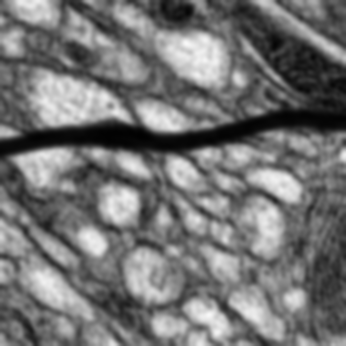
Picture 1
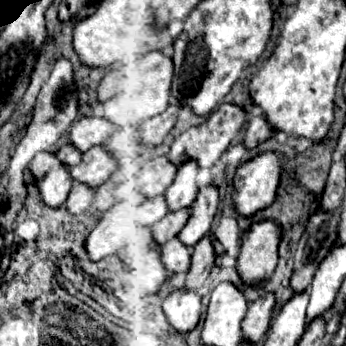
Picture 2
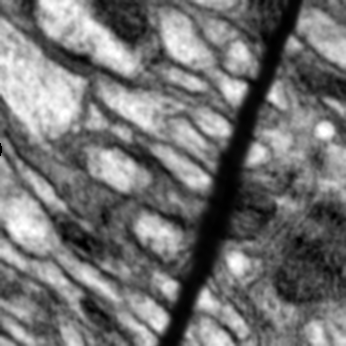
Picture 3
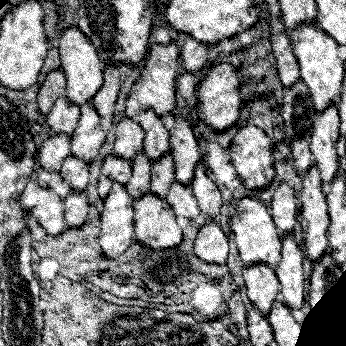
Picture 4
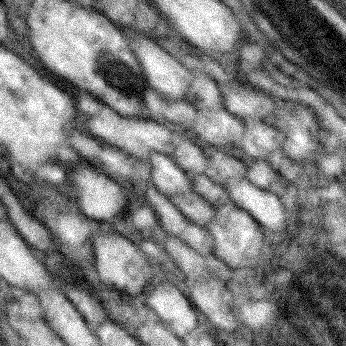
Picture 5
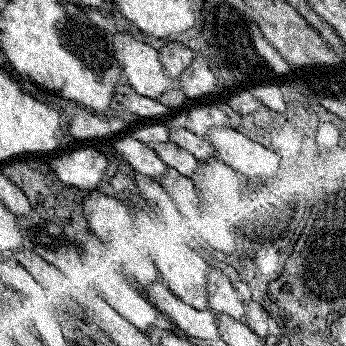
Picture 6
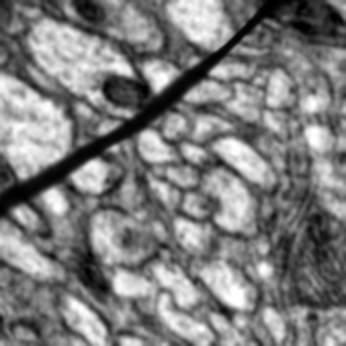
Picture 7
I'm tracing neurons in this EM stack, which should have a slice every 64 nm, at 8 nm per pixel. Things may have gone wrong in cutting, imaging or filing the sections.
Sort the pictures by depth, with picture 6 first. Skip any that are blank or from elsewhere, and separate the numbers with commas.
6, 3, 4, 2, 5, 1, 7

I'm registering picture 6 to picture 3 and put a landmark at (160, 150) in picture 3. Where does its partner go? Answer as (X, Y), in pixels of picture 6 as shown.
(129, 146)

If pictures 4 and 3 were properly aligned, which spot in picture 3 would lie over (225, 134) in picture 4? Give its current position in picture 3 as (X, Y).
(162, 205)

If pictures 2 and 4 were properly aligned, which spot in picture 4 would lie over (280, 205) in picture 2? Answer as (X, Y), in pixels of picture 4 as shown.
(249, 116)

